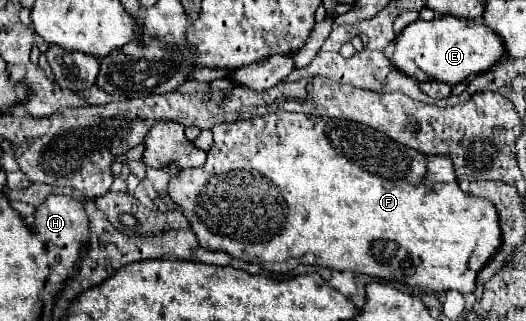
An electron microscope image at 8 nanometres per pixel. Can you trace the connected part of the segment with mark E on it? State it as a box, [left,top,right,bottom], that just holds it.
[393,16,503,86]

